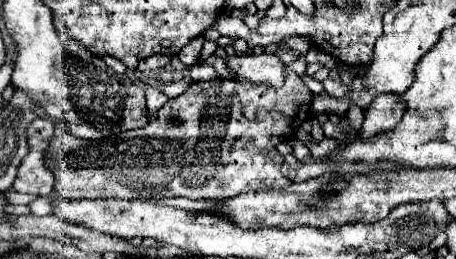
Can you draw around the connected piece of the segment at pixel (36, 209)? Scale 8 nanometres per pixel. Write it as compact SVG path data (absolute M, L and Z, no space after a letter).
M37 197L29 204L31 214L35 216L47 216L53 214L51 200L45 197Z

